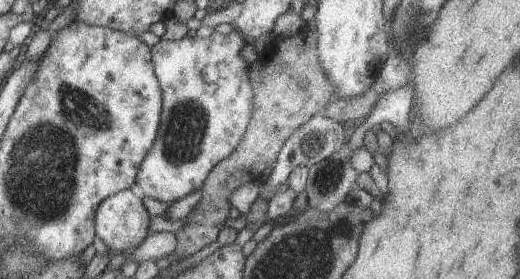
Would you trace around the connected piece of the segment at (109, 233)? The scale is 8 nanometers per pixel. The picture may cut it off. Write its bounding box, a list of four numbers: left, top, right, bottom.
[95,189,150,255]

